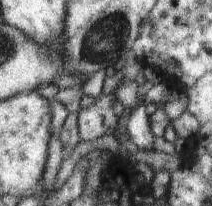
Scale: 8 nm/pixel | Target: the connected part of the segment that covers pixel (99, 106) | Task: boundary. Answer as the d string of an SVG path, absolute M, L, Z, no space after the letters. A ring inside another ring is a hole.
M115 92L108 96L100 95L89 108L81 108L78 112L81 141L94 141L104 135L113 135L124 110Z

